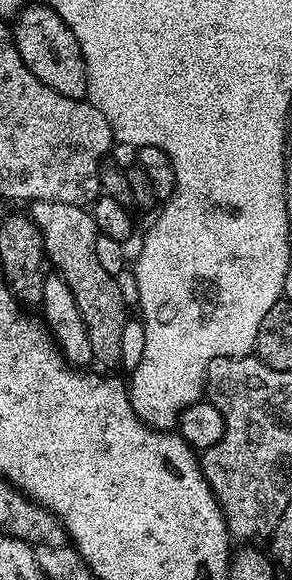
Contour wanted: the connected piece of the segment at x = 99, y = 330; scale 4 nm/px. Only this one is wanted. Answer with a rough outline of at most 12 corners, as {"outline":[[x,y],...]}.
{"outline":[[34,201],[48,264],[101,365],[125,345],[125,297],[88,208]]}

